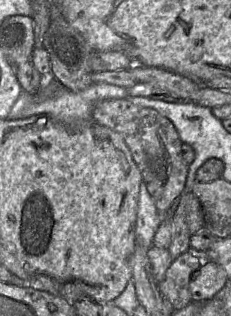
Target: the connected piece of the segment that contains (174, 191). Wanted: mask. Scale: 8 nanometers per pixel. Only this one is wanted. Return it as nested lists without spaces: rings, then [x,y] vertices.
[[[108,99],[96,104],[92,119],[120,133],[139,168],[143,183],[153,198],[161,219],[168,217],[170,208],[186,190],[189,165],[183,162],[183,142],[173,123],[156,110],[131,103],[126,99]]]

